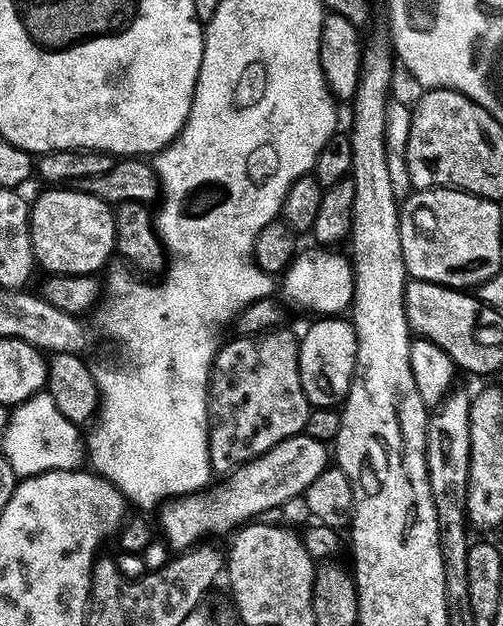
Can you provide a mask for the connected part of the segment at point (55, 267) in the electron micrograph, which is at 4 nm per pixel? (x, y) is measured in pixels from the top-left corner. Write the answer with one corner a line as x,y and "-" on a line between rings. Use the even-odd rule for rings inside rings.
76,188
47,189
31,207
32,245
37,263
41,269
58,276
90,276
99,264
104,264
108,256
115,257
116,251
116,214
98,198

